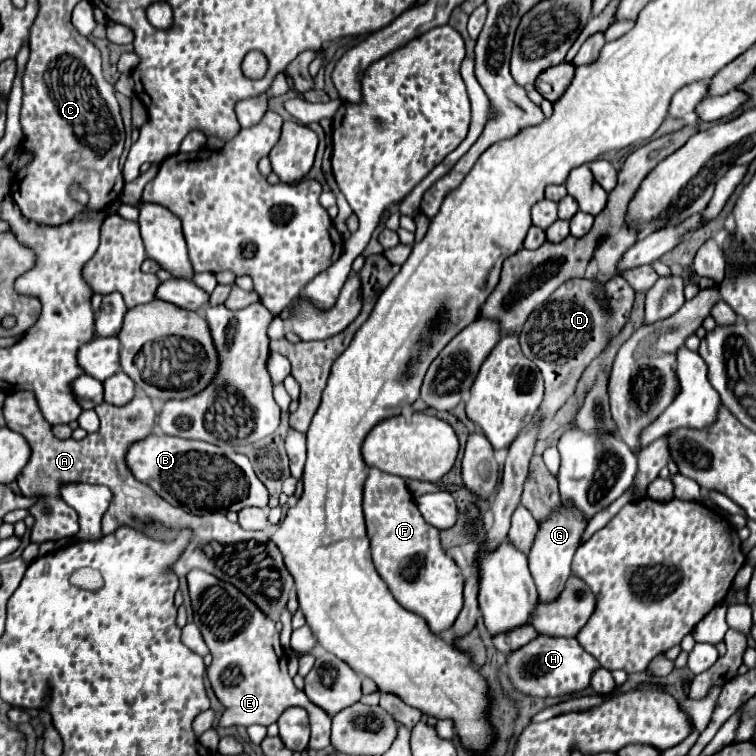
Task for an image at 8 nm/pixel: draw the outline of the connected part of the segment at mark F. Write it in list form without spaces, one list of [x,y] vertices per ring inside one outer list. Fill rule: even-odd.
[[[370,467],[364,483],[364,517],[376,571],[390,587],[394,599],[420,615],[434,635],[448,631],[464,605],[464,579],[458,565],[444,553],[438,529],[420,515],[404,481]]]

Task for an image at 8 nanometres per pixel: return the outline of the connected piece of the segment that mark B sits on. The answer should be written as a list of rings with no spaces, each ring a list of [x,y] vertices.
[[[154,433],[130,447],[128,467],[136,473],[136,479],[148,483],[168,503],[186,507],[194,513],[228,511],[232,503],[234,511],[244,507],[268,507],[268,489],[256,477],[250,459],[234,449],[226,453],[222,447],[212,443]]]

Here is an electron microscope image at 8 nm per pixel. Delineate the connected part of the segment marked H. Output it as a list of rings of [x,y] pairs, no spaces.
[[[538,635],[524,647],[510,651],[506,655],[504,671],[514,685],[516,691],[532,697],[558,697],[572,691],[582,691],[592,671],[596,671],[600,665],[596,665],[596,659],[588,655],[580,643],[572,637],[550,637],[550,635]]]

